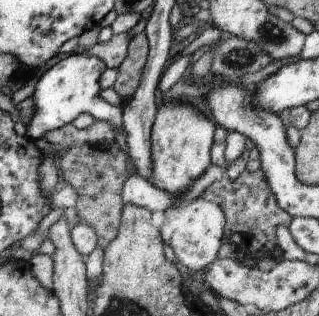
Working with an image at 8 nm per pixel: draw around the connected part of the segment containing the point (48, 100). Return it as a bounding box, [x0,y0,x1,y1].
[26,51,127,156]

